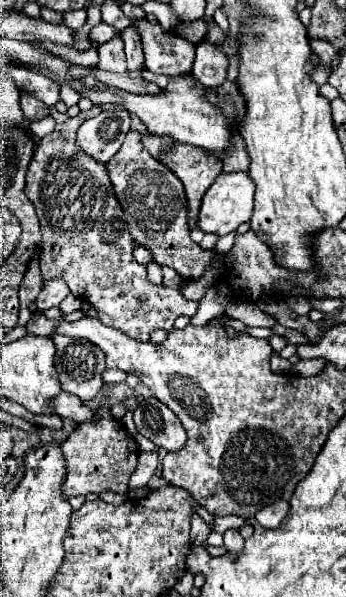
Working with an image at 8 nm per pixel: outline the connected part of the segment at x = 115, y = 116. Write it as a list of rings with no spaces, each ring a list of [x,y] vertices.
[[[105,109],[97,117],[87,119],[77,131],[77,147],[101,161],[107,163],[123,145],[131,119],[125,109]]]

